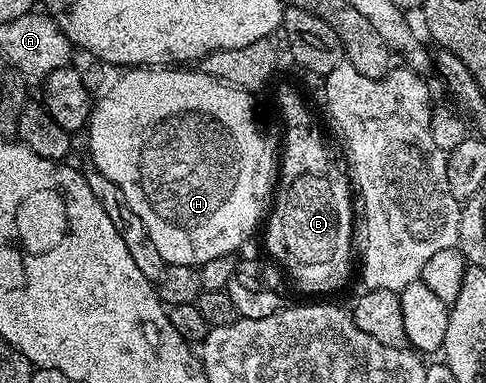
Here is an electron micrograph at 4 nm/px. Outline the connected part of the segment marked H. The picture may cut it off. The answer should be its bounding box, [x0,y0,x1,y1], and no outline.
[87,67,275,267]

